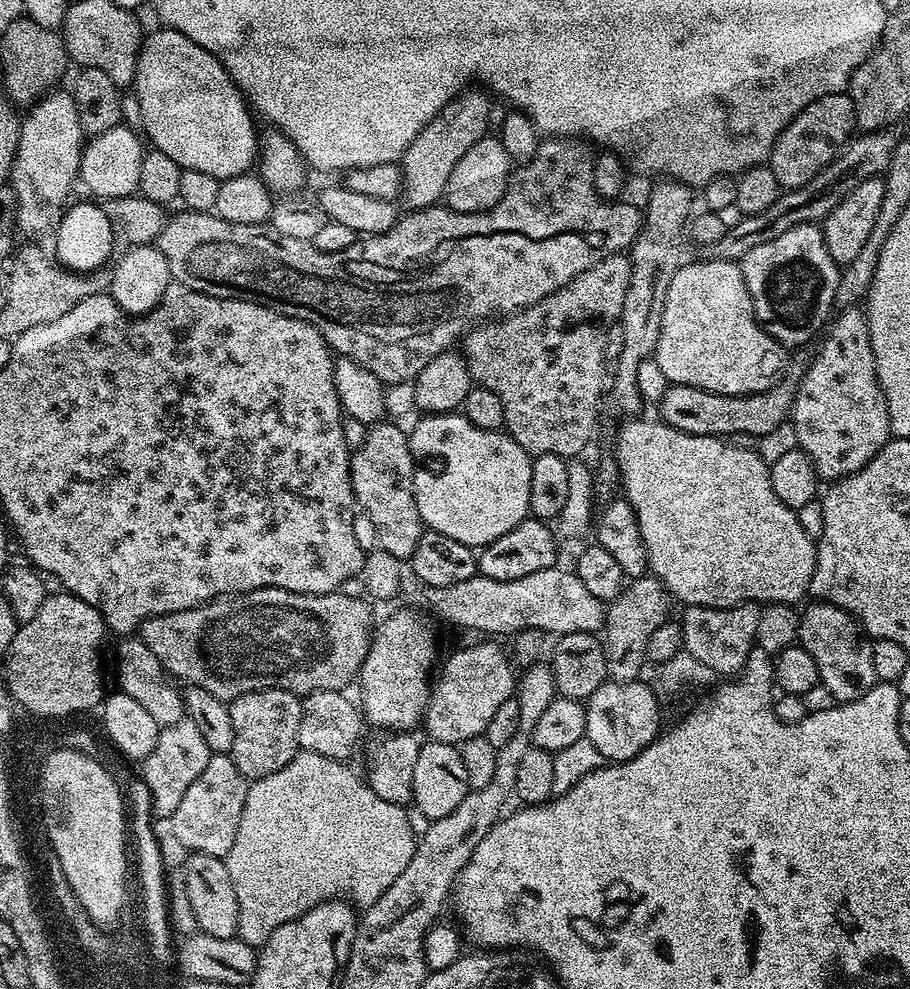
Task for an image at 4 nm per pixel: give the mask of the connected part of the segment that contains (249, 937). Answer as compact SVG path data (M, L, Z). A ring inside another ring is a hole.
M301 750L278 774L266 774L266 778L249 783L238 838L230 846L226 863L234 894L238 894L236 936L251 948L259 949L278 926L325 900L347 898L356 906L372 904L406 870L418 837L411 832L405 809L378 798L348 767L347 763Z

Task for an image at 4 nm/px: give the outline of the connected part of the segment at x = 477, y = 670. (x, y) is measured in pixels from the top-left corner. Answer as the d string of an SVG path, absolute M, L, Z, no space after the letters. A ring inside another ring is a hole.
M472 644L461 652L456 652L444 664L444 669L435 677L428 693L428 709L424 711L423 727L428 727L428 732L433 741L438 744L455 744L457 746L464 741L483 736L490 723L490 718L498 711L498 706L514 696L517 677L512 676L513 665L509 657L496 644Z

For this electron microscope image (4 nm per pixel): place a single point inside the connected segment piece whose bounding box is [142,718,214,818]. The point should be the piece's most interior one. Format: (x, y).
(180, 754)

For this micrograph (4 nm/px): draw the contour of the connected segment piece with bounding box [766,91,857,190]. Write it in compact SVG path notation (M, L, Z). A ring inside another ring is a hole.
M847 91L831 92L810 102L784 127L767 158L781 189L806 186L827 164L831 164L857 131L854 102Z

